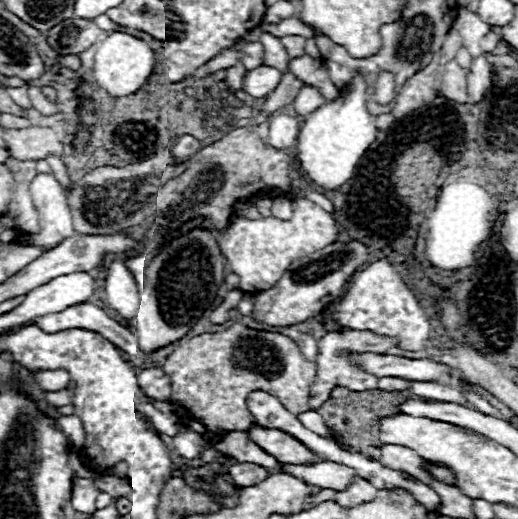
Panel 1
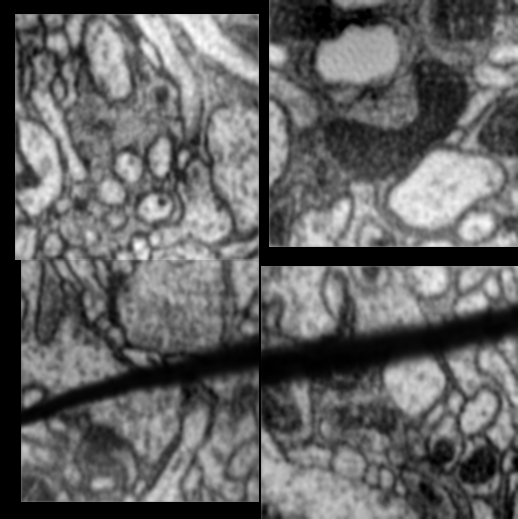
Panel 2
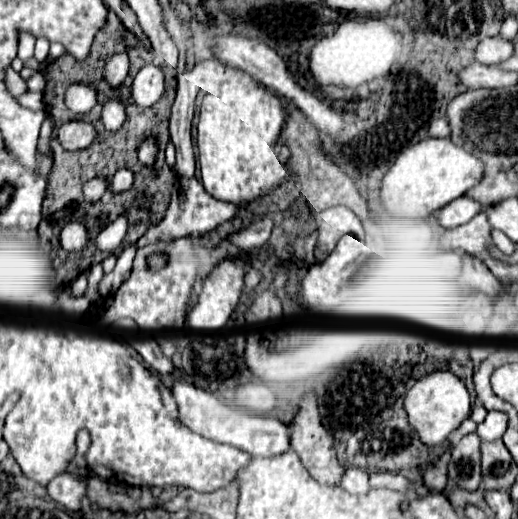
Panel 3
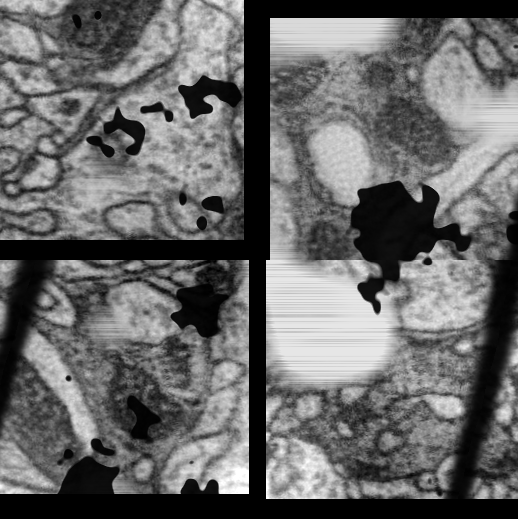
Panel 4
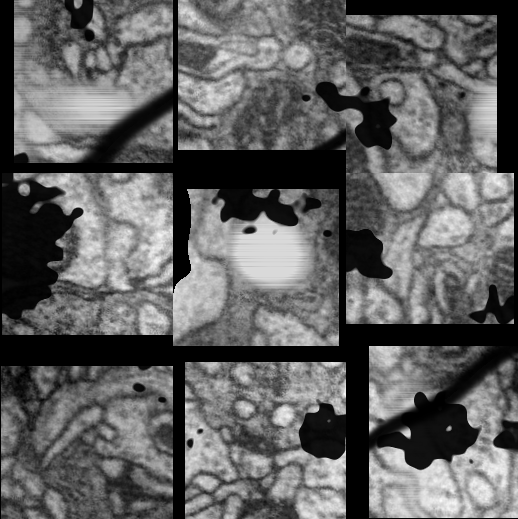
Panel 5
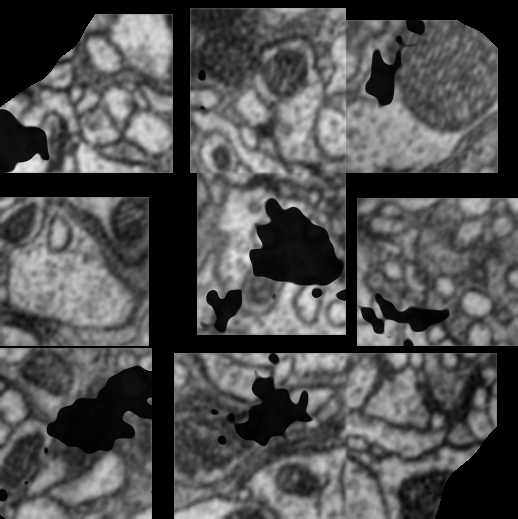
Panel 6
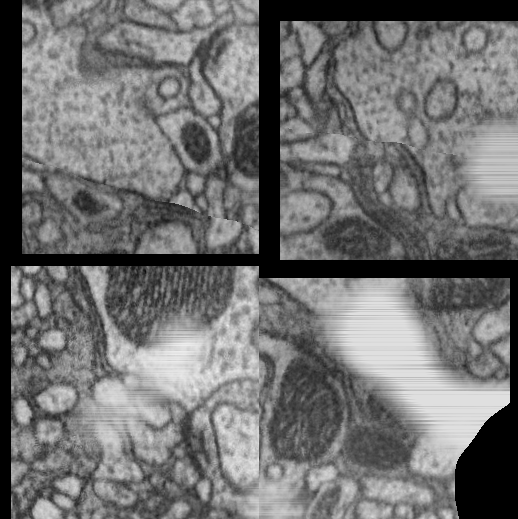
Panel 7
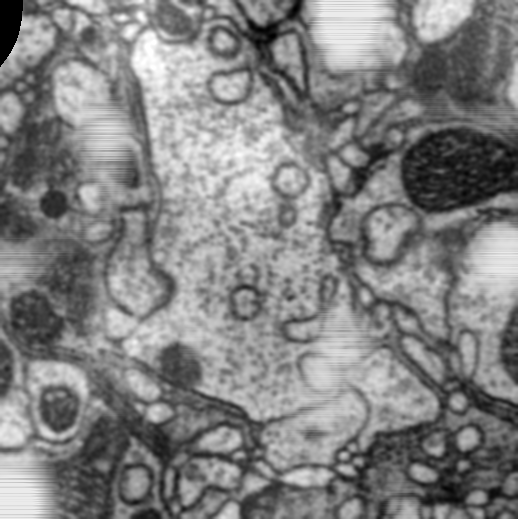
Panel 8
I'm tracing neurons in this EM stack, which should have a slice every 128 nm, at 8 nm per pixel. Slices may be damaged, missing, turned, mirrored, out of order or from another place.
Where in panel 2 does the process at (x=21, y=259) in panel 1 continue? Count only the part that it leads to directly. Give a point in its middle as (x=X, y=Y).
(x=227, y=434)

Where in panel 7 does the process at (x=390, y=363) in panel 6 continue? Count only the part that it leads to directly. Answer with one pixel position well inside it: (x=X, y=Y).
(x=293, y=72)

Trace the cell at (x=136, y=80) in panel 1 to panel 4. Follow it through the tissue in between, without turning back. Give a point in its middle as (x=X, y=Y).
(x=141, y=313)

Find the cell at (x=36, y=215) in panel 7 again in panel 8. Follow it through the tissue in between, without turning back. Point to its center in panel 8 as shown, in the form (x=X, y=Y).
(x=100, y=229)

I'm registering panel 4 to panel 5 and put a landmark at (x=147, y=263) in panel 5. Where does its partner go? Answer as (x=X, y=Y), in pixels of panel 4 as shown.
(x=427, y=305)

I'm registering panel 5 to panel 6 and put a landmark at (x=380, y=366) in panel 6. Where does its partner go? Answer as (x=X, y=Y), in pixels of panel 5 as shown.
(x=140, y=63)

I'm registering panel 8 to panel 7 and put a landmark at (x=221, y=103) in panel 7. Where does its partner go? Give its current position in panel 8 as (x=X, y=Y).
(x=234, y=11)

